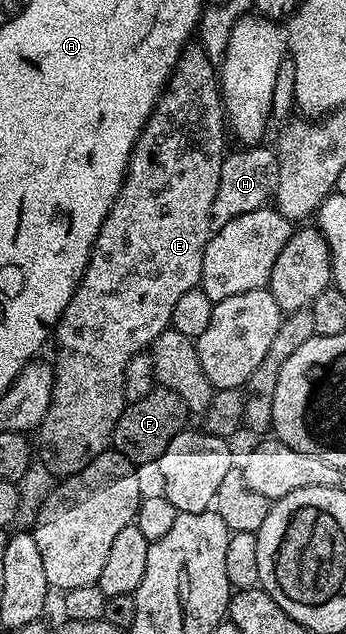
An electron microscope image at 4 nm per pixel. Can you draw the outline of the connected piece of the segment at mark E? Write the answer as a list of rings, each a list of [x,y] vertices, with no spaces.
[[[201,44],[187,45],[182,51],[178,62],[170,73],[170,80],[166,83],[166,88],[162,95],[158,97],[158,102],[154,105],[154,111],[150,113],[150,118],[144,124],[140,136],[130,153],[126,178],[122,182],[120,192],[100,228],[100,232],[94,241],[94,247],[90,253],[90,259],[86,265],[84,276],[72,296],[68,300],[68,308],[60,316],[56,327],[56,338],[58,334],[58,355],[52,358],[54,367],[54,387],[52,388],[52,400],[48,404],[48,412],[44,412],[44,420],[39,424],[36,437],[36,454],[46,465],[46,470],[50,474],[55,474],[55,479],[71,478],[76,472],[80,472],[96,456],[100,456],[111,445],[114,429],[120,420],[120,416],[126,411],[127,401],[124,396],[124,372],[128,368],[128,360],[132,356],[143,353],[160,336],[160,332],[171,329],[170,321],[172,312],[176,309],[176,304],[184,292],[195,289],[201,283],[202,269],[204,268],[204,248],[212,233],[212,215],[214,212],[214,197],[216,188],[220,188],[220,168],[222,160],[228,153],[226,147],[226,134],[228,123],[226,121],[226,108],[222,104],[222,92],[220,89],[220,70],[214,61],[206,55],[206,50]]]

